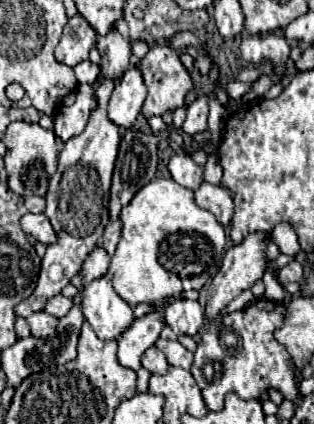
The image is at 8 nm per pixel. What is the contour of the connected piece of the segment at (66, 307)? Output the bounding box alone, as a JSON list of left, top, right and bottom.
[45,294,73,318]

